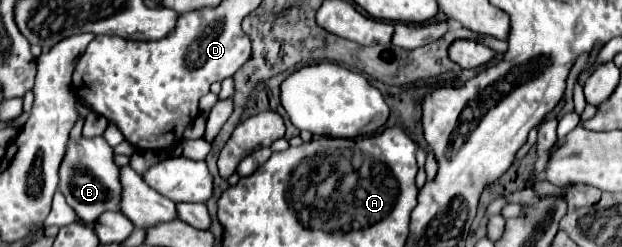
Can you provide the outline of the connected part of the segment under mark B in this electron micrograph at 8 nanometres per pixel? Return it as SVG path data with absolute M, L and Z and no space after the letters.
M101 136L69 142L67 154L59 168L59 178L59 190L67 198L67 204L87 224L99 220L103 212L121 212L121 172L119 166L113 162L113 148Z

